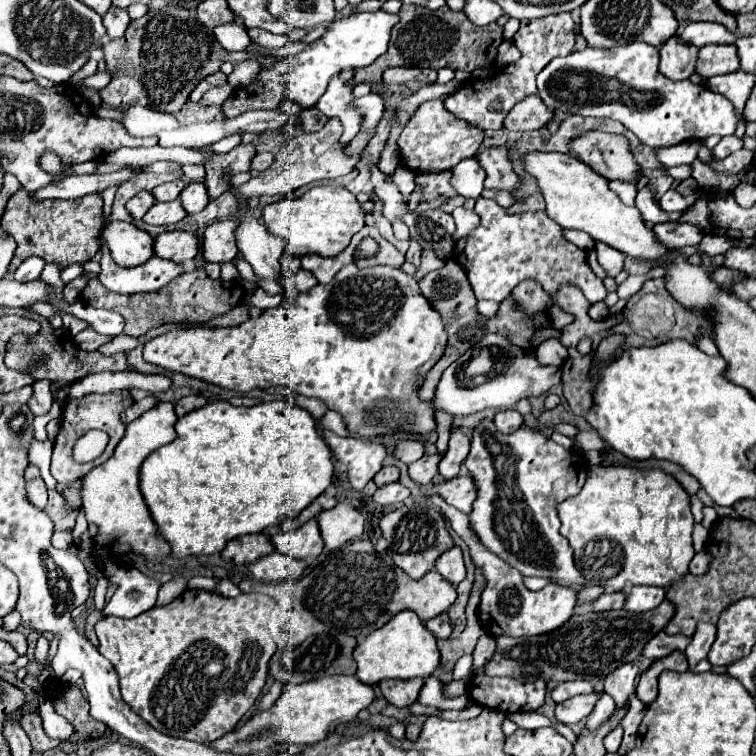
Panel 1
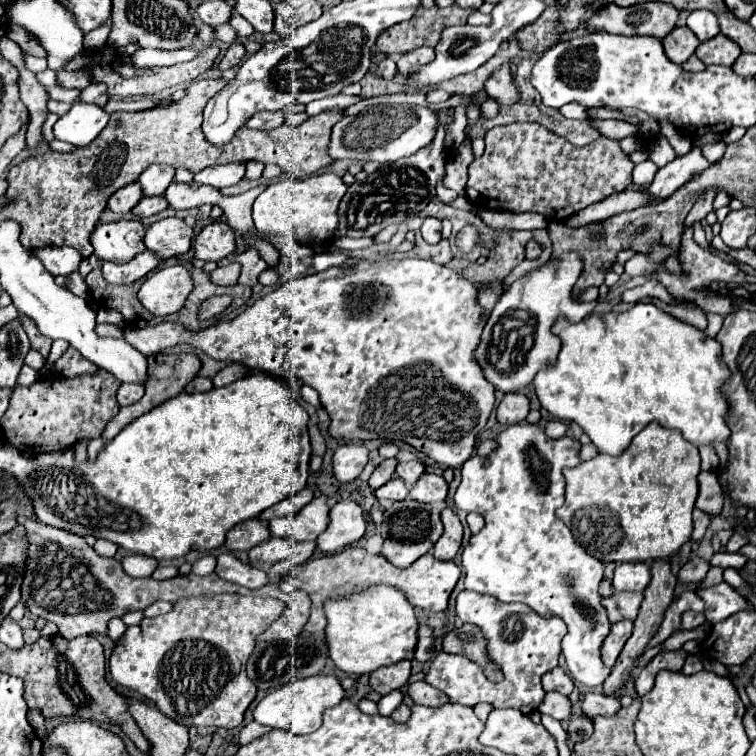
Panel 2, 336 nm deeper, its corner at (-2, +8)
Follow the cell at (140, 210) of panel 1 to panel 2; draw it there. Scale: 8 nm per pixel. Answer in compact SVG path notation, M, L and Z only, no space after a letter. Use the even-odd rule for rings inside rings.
M138 182L128 184L128 186L120 188L114 196L110 196L108 208L110 208L112 212L126 214L126 212L130 212L130 210L140 202L142 196L144 196L144 194L142 194L142 186L138 186Z

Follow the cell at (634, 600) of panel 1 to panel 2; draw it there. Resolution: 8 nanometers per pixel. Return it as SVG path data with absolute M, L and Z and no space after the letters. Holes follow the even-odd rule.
M646 562L616 564L614 592L644 592L650 584L650 566Z

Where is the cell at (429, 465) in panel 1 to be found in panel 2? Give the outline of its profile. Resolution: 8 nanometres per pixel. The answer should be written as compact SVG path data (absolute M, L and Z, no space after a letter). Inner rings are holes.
M412 460L412 462L400 462L396 468L396 474L406 482L406 486L412 486L422 474L426 472L426 464Z

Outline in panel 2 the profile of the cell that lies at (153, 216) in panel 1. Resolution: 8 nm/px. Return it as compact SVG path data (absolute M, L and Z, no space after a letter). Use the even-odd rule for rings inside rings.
M154 196L154 198L142 198L138 202L138 206L134 206L134 214L136 216L152 216L152 214L158 214L162 210L168 208L168 202L164 196Z

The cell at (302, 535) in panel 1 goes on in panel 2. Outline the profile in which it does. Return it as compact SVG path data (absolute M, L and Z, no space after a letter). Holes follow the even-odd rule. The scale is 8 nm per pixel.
M314 498L300 512L270 520L272 536L294 538L294 540L316 540L328 526L328 512L324 498Z

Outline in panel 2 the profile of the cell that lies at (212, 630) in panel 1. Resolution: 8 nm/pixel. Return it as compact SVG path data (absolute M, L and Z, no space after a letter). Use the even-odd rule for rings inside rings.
M218 594L212 598L186 598L174 610L156 618L142 618L138 626L128 626L124 636L114 642L108 672L116 686L138 692L158 706L162 714L182 726L236 728L244 720L246 708L256 696L256 686L246 676L246 658L254 652L256 638L284 612L284 602L276 598Z

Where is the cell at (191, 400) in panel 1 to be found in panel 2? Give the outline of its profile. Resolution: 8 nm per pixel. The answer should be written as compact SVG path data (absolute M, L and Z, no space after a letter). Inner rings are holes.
M198 376L198 378L194 378L192 382L188 382L188 386L186 386L184 392L194 394L194 392L208 392L208 390L212 390L212 380Z

